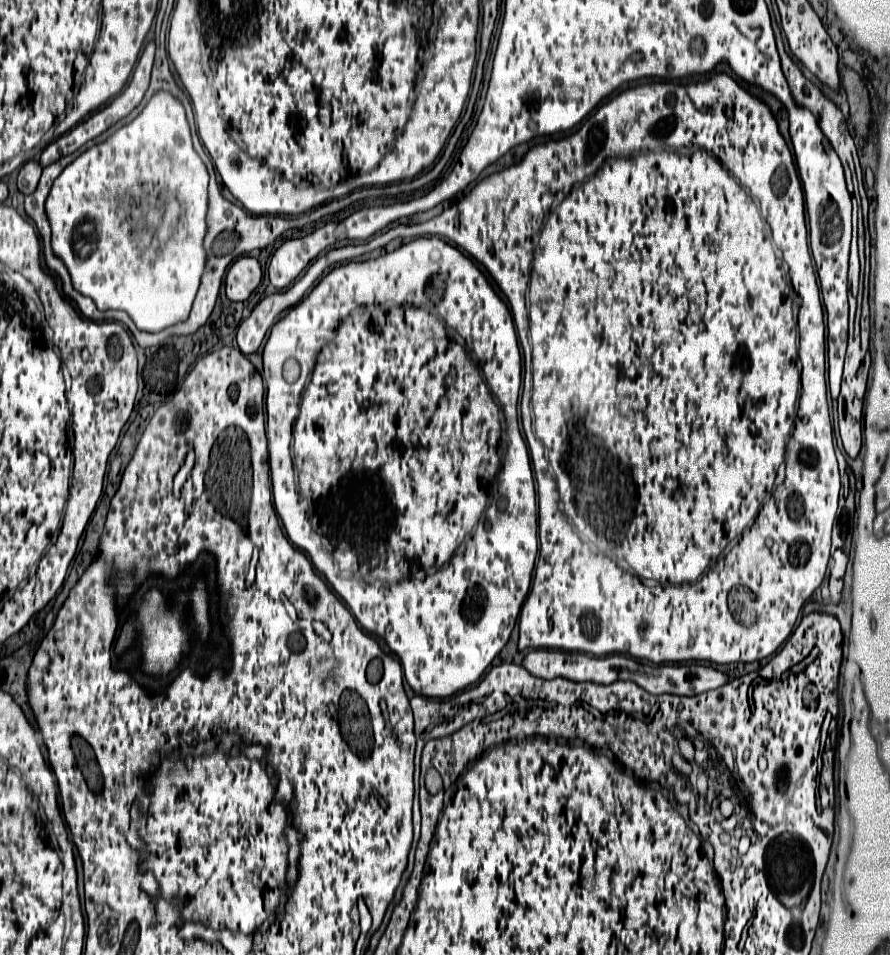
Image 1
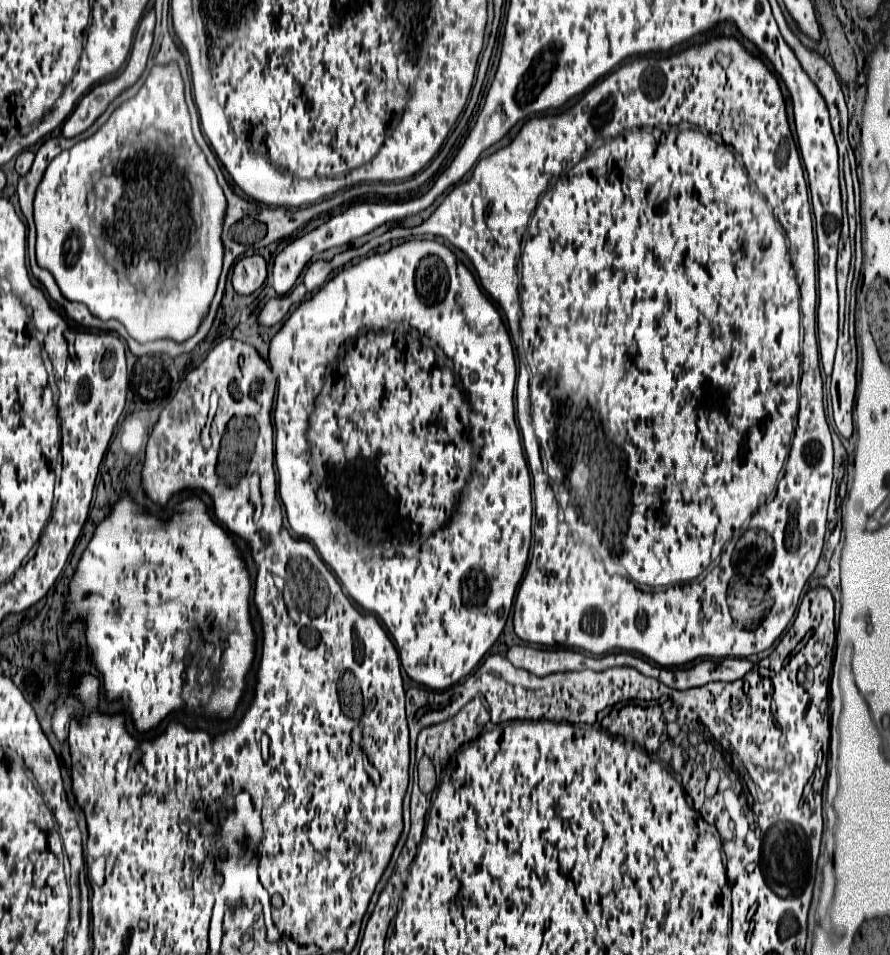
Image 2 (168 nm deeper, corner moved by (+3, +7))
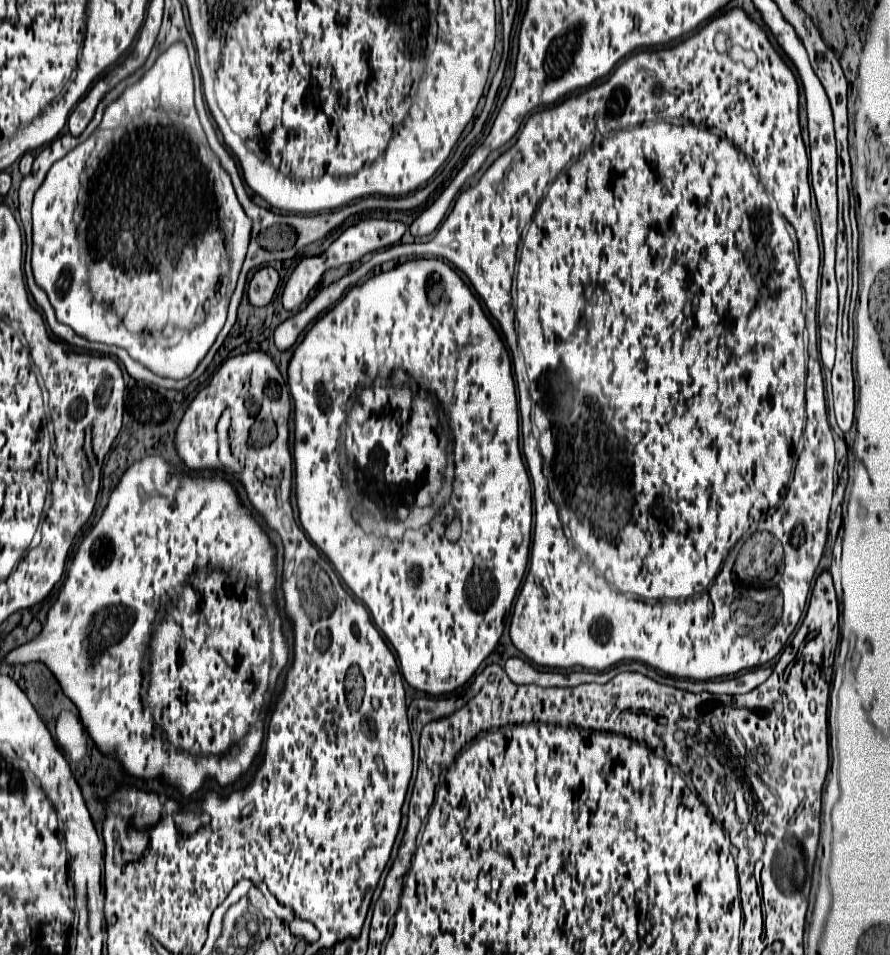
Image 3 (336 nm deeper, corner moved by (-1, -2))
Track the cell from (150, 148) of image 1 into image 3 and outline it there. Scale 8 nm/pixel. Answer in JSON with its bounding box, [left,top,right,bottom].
[33,43,251,379]

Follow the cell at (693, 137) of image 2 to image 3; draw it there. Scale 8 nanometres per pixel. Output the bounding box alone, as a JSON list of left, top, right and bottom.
[273,9,836,681]

